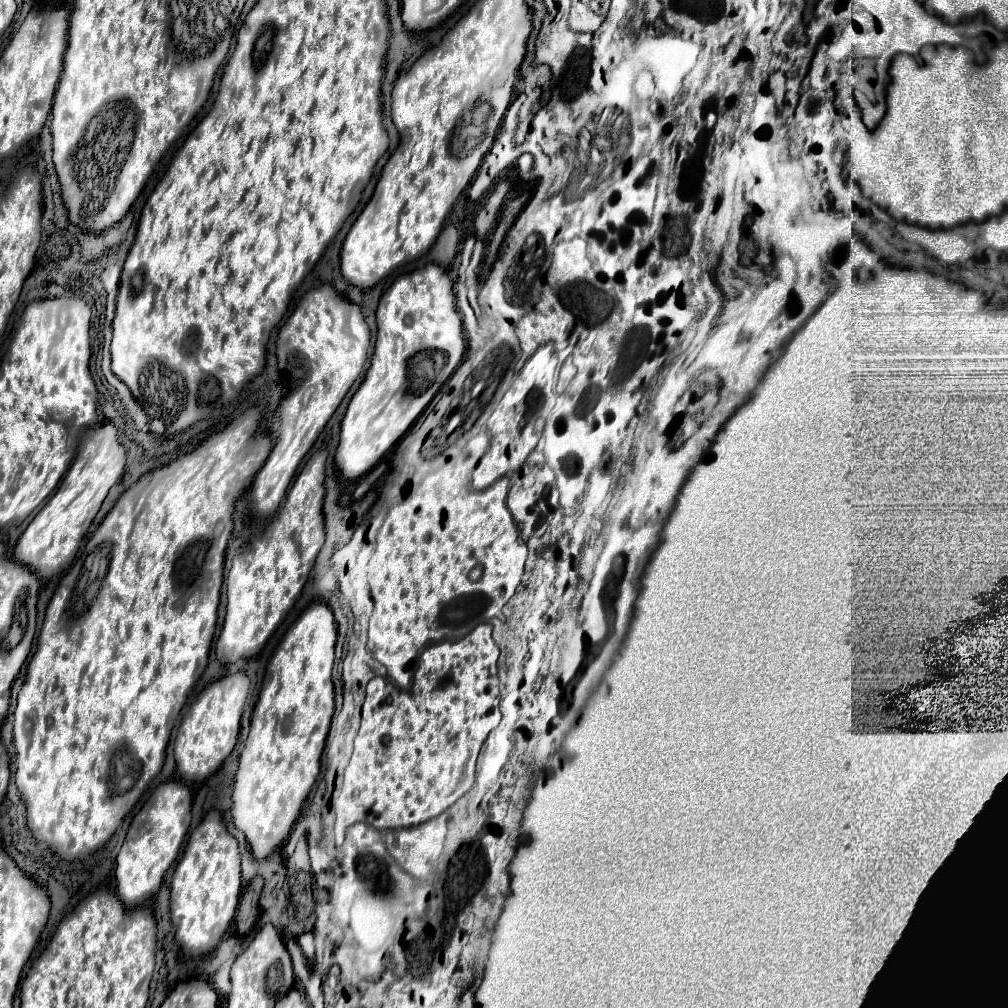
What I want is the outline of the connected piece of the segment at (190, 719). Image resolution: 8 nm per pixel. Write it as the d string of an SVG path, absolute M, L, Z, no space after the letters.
M244 672L228 674L208 688L204 688L198 698L190 704L174 742L174 758L176 758L176 772L190 782L210 778L222 762L230 756L238 742L240 732L240 718L242 708L250 690L250 680Z

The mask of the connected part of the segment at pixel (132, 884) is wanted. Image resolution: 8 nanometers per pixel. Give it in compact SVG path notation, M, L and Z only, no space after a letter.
M170 780L160 784L146 800L142 810L134 816L126 840L116 858L116 892L120 900L124 900L126 908L142 906L160 890L164 874L176 860L184 836L188 834L192 820L190 808L192 808L190 788L182 782Z

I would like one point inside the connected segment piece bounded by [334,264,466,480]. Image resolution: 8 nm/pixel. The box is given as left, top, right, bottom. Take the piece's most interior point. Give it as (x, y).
(418, 312)

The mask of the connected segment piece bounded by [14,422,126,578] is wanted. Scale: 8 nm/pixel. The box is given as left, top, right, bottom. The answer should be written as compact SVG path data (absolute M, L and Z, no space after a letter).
M106 422L100 428L88 430L56 494L46 502L46 506L38 512L38 516L28 524L28 528L20 536L14 548L14 558L20 564L30 566L32 570L38 570L36 574L40 578L52 578L64 572L74 562L76 552L82 544L82 538L86 536L94 516L98 514L108 490L122 476L124 464L126 464L126 450L118 442L116 426L112 422Z

